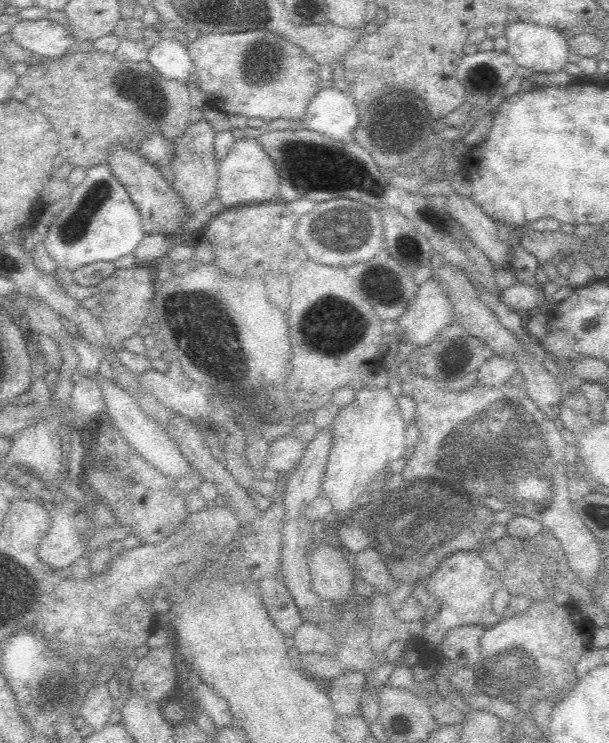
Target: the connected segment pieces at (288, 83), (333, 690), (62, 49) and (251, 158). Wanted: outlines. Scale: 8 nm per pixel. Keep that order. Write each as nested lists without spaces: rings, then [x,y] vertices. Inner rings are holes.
[[[254,30],[254,32],[228,32],[228,34],[206,34],[192,44],[188,44],[190,58],[194,60],[194,66],[198,70],[198,86],[210,94],[208,104],[220,108],[222,112],[228,114],[242,114],[249,120],[268,122],[270,120],[292,120],[296,123],[304,116],[306,108],[310,102],[318,95],[323,83],[320,76],[316,74],[318,64],[312,60],[304,50],[288,40],[284,36],[276,36],[274,32],[268,30]],[[256,52],[256,70],[248,70],[248,60]],[[270,62],[276,62],[270,66]]]
[[[350,671],[330,682],[328,696],[330,696],[332,708],[338,716],[358,714],[365,678],[364,671]]]
[[[22,20],[12,30],[12,38],[22,48],[48,58],[64,56],[74,42],[68,28],[50,20]]]
[[[242,138],[236,140],[230,154],[219,160],[217,173],[217,192],[222,206],[246,205],[250,203],[268,202],[276,196],[280,184],[280,176],[275,162],[264,152],[258,140]]]

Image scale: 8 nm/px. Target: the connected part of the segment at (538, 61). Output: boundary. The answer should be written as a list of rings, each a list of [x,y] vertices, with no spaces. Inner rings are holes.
[[[512,22],[506,26],[506,38],[508,38],[508,54],[512,54],[513,60],[520,66],[534,68],[536,72],[553,72],[556,76],[565,68],[568,63],[568,42],[562,38],[560,32],[554,28],[540,30],[542,26],[532,24],[532,22]]]

